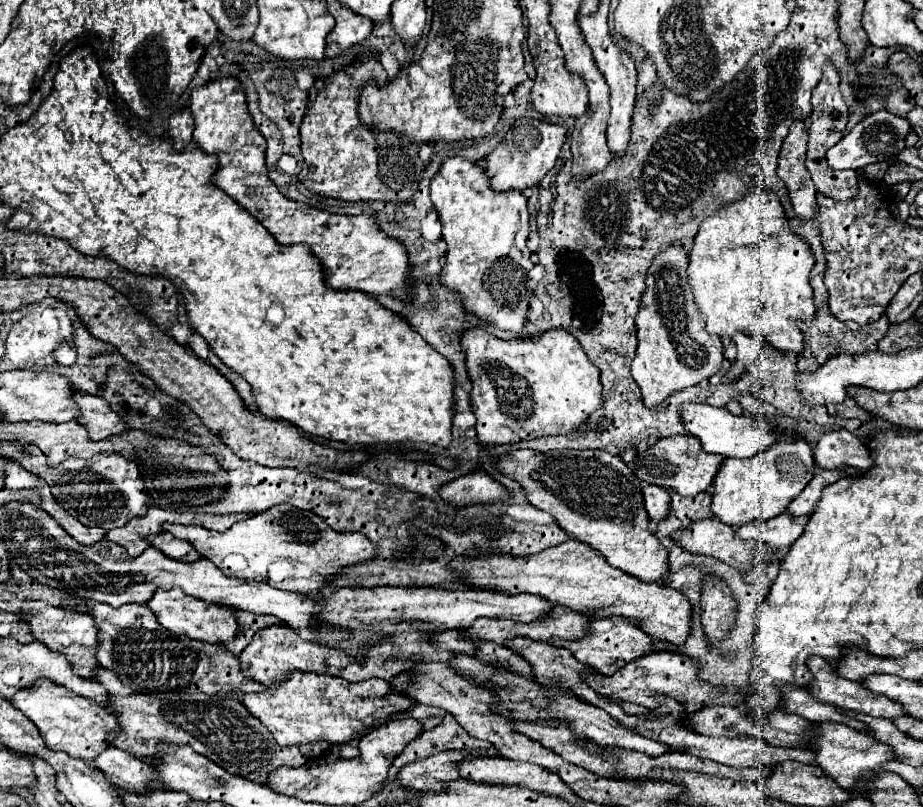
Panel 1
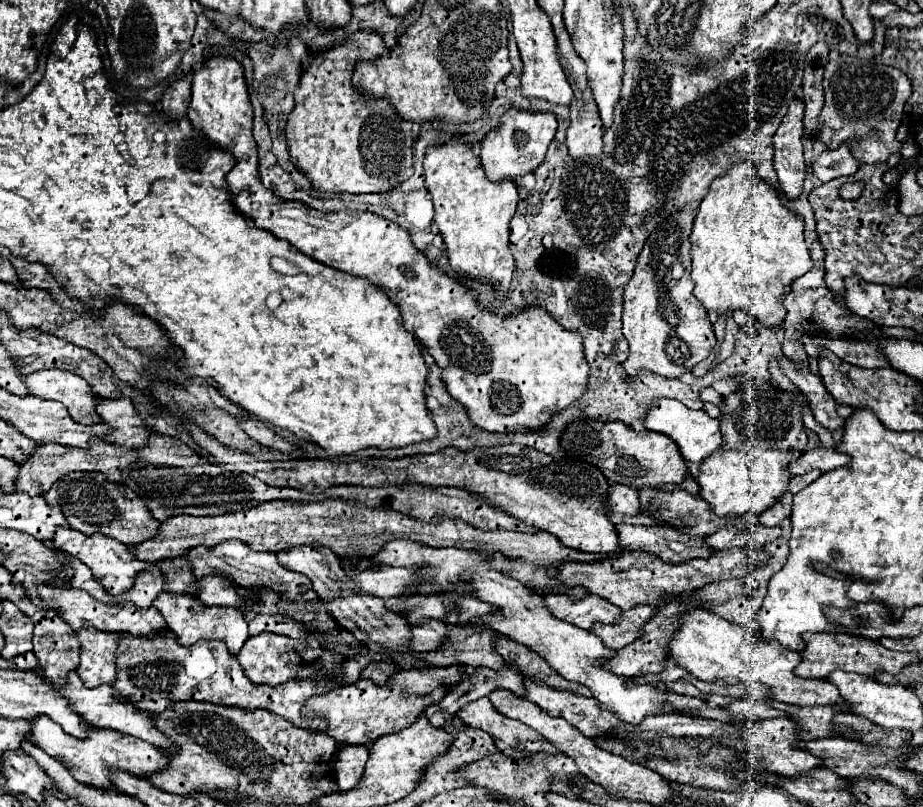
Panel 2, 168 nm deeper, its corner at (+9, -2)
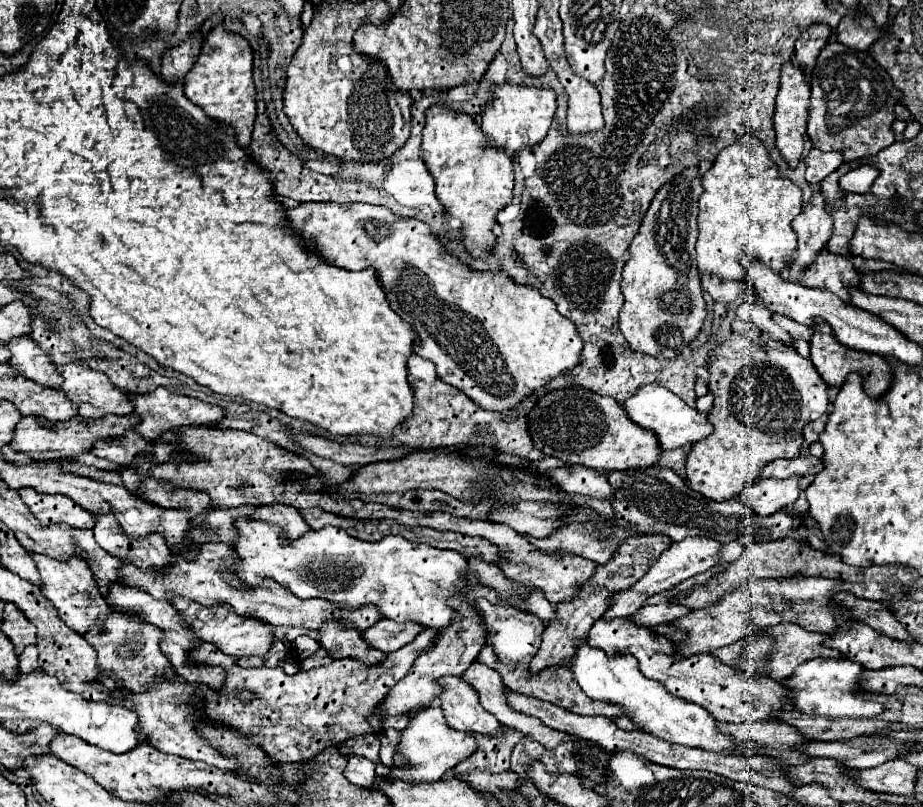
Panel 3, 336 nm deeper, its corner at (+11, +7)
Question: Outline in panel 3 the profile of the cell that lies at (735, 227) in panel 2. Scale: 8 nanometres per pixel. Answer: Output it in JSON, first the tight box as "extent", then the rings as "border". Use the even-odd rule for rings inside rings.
{"extent":[698,135,802,281],"border":[[[750,135],[722,149],[714,165],[702,175],[704,193],[698,199],[698,275],[716,275],[722,281],[744,281],[740,255],[754,255],[776,273],[784,275],[798,257],[792,219],[802,211],[802,191],[780,177],[766,147]]]}

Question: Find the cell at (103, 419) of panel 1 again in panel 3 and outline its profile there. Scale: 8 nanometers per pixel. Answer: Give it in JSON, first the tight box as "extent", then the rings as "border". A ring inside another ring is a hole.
{"extent":[132,387,224,441],"border":[[[158,387],[146,395],[134,395],[132,405],[134,405],[134,413],[138,413],[138,417],[140,417],[140,423],[134,427],[134,431],[138,435],[142,435],[146,441],[154,441],[156,437],[160,437],[168,429],[176,429],[182,425],[212,425],[224,417],[222,407],[204,403],[200,399],[194,399],[194,397],[174,395],[164,387]]]}

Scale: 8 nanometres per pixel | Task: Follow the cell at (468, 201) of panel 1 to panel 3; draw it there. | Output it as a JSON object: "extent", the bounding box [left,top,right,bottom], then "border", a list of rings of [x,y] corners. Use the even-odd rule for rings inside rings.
{"extent":[422,105,512,259],"border":[[[434,105],[426,111],[422,161],[434,177],[436,197],[444,205],[444,211],[460,221],[464,247],[474,259],[486,257],[496,245],[496,235],[492,231],[496,225],[496,213],[512,203],[512,159],[502,149],[494,149],[486,143],[484,133],[472,117]]]}

